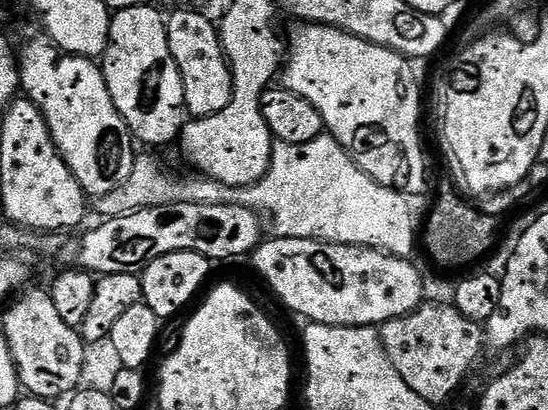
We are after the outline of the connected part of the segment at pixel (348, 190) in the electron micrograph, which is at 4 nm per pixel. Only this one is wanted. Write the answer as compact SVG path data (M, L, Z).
M323 134L312 142L303 144L275 143L270 154L269 170L261 180L257 180L249 188L230 188L227 184L208 180L201 174L193 178L195 180L177 180L162 169L162 164L156 157L135 155L134 169L128 182L112 190L112 194L97 197L99 217L123 216L136 210L144 210L152 206L168 206L176 202L239 204L258 213L268 225L269 231L270 228L274 231L271 233L275 237L324 240L331 244L354 244L358 248L377 248L380 252L389 252L391 256L413 257L416 232L414 236L414 216L410 213L411 201L402 193L394 191L393 188L386 188L368 174L364 174L364 170L354 165L354 159L329 134Z

